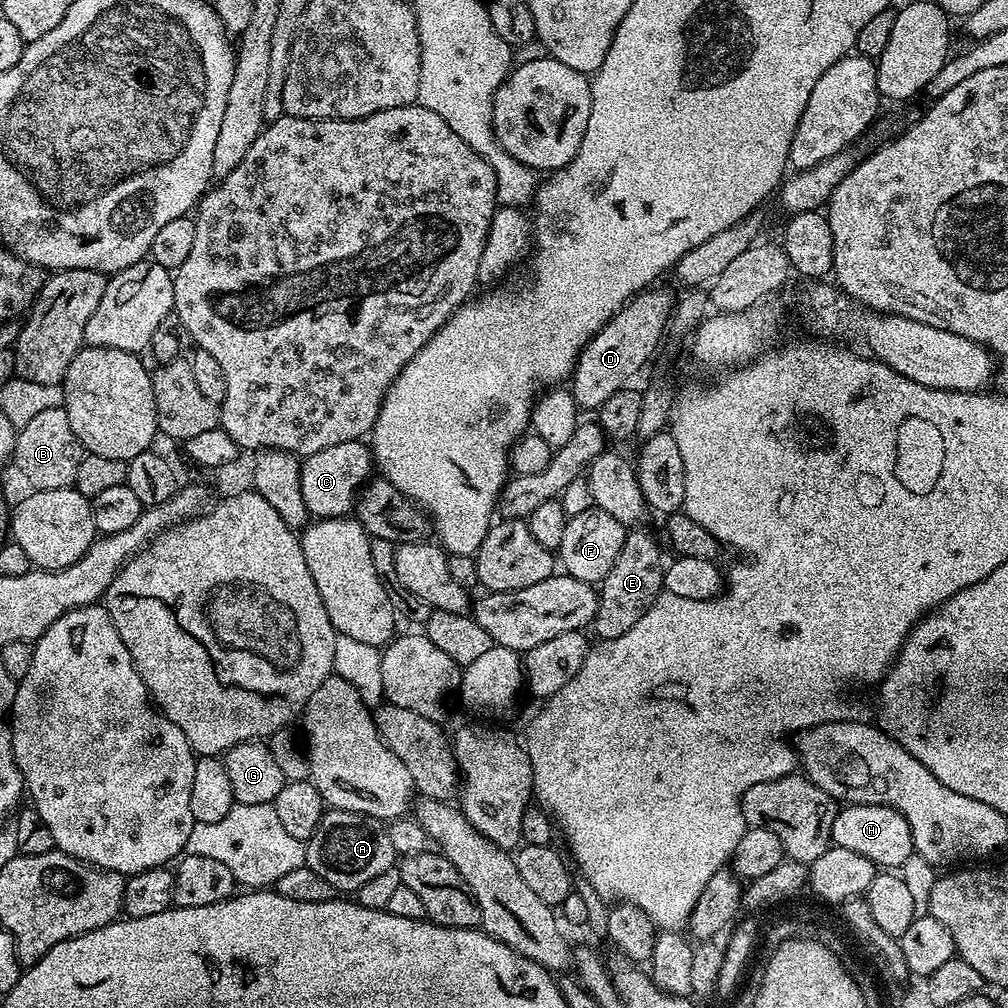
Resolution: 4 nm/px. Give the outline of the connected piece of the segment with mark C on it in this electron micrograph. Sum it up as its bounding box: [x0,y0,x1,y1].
[300,440,373,520]

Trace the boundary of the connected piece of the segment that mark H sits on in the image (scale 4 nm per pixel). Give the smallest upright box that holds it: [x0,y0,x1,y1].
[832,804,914,870]

